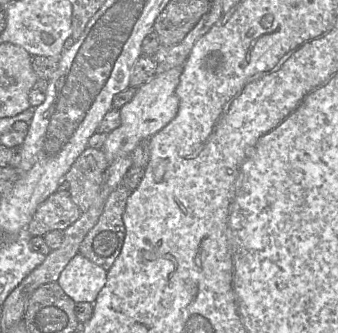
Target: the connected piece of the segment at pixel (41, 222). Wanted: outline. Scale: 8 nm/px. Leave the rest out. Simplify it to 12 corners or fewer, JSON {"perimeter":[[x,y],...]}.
{"perimeter":[[69,192],[38,206],[26,236],[64,231],[81,214]]}

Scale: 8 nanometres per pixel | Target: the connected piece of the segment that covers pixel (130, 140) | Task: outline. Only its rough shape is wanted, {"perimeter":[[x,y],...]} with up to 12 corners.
{"perimeter":[[183,67],[158,72],[120,111],[108,166],[178,113]]}

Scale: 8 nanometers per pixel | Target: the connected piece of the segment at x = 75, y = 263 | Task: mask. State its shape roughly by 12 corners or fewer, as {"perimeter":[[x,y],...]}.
{"perimeter":[[78,253],[57,283],[75,303],[93,304],[107,271]]}

